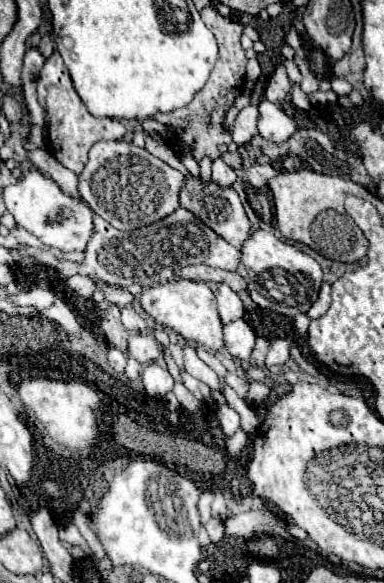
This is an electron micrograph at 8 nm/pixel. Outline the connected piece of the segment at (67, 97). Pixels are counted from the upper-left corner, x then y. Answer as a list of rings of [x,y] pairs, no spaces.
[[[54,52],[50,58],[46,58],[46,64],[40,70],[40,76],[36,80],[38,88],[38,102],[46,112],[48,122],[48,138],[50,138],[50,150],[56,156],[60,164],[80,174],[84,164],[88,162],[88,150],[98,140],[120,140],[126,132],[124,124],[112,118],[94,118],[84,102],[80,100],[76,88],[72,86],[68,68],[62,62],[62,56]]]

